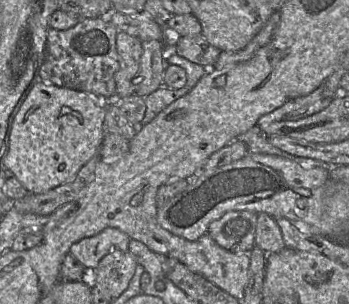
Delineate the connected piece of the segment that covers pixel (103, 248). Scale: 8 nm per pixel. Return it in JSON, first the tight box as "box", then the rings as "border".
{"box":[69,228,130,271],"border":[[[106,228],[102,232],[74,243],[69,253],[88,271],[94,271],[100,260],[113,250],[128,250],[130,238],[117,228]]]}

